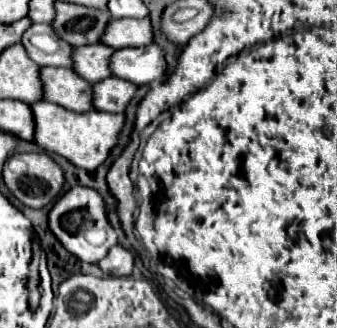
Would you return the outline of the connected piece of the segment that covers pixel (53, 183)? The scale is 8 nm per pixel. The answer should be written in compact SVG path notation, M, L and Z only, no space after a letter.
M13 154L3 166L3 180L17 200L29 208L53 204L63 190L65 176L49 154Z

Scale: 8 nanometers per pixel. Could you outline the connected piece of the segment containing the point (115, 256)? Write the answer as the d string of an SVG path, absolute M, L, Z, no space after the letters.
M113 246L107 258L99 262L99 268L111 276L131 276L133 266L135 266L135 254L125 246Z

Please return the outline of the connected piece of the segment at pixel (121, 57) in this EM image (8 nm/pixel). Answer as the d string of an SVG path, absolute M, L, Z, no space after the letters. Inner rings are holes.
M141 46L141 48L127 48L117 50L111 56L111 72L117 78L125 78L129 82L135 82L137 86L153 84L155 80L161 80L167 72L167 60L161 46Z

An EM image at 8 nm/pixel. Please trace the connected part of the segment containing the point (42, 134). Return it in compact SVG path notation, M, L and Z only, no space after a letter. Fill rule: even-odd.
M37 102L31 106L35 110L35 142L47 150L55 152L75 166L83 170L97 170L111 154L111 150L119 144L121 130L125 126L125 114L109 114L109 112L73 112L59 104Z

